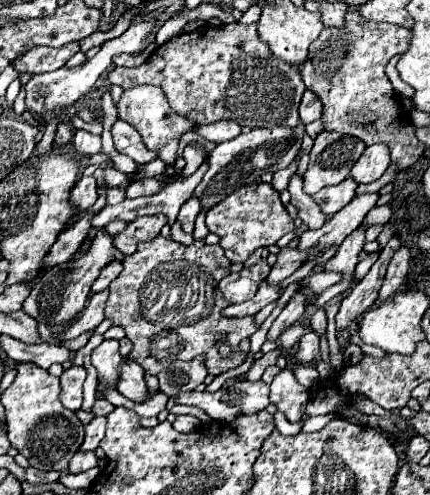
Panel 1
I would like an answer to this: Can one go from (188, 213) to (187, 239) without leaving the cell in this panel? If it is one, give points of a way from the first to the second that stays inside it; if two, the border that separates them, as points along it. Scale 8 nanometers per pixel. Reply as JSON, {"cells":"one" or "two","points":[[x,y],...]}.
{"cells":"two","points":[[177,220],[180,226],[182,226],[182,230],[184,230],[184,232],[192,234]]}

